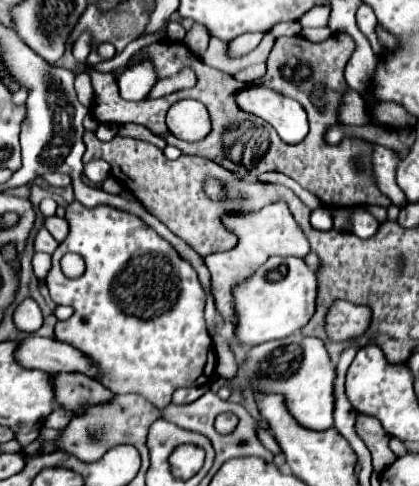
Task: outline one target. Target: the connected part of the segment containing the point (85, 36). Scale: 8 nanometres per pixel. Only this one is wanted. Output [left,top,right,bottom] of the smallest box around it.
[73,33,93,63]

